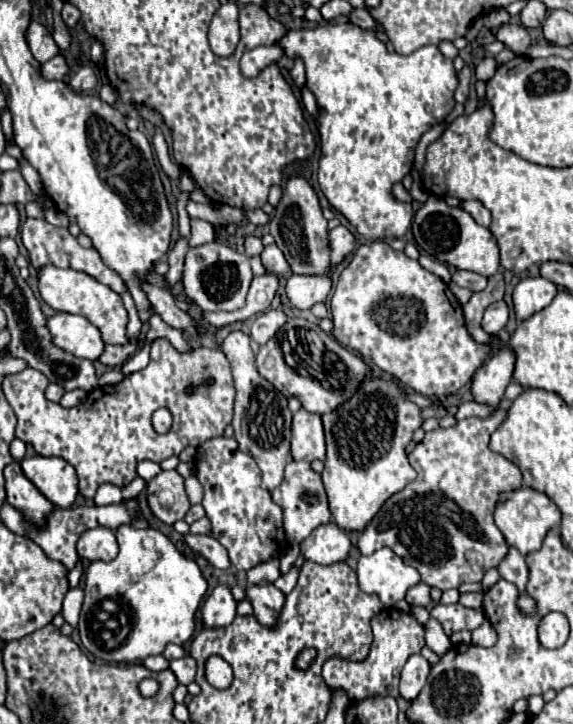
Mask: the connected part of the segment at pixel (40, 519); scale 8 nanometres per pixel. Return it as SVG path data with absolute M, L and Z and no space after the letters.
M17 460L5 466L5 490L7 502L21 510L29 522L37 528L45 524L45 516L53 510L53 504L37 490L37 486L33 486L33 482L29 482L29 478L25 478Z

